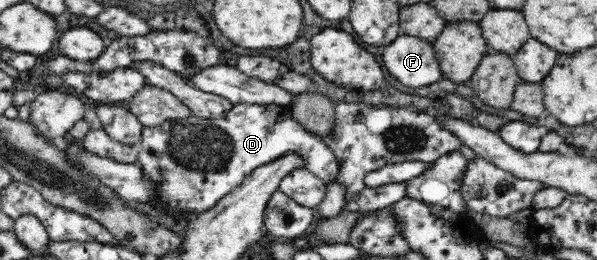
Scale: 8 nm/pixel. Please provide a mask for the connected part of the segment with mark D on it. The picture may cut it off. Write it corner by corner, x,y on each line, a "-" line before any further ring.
234,103
230,105
230,109
226,109
226,114
220,117
198,117
192,113
185,119
166,119
154,127
144,125
138,146
137,163
155,183
161,201
177,213
189,209
194,216
216,205
222,197
237,188
254,169
286,153
299,151
304,158
305,167
324,182
337,181
338,177
338,160
334,152
322,142
322,137
302,128
288,113
288,106
275,103
270,105

